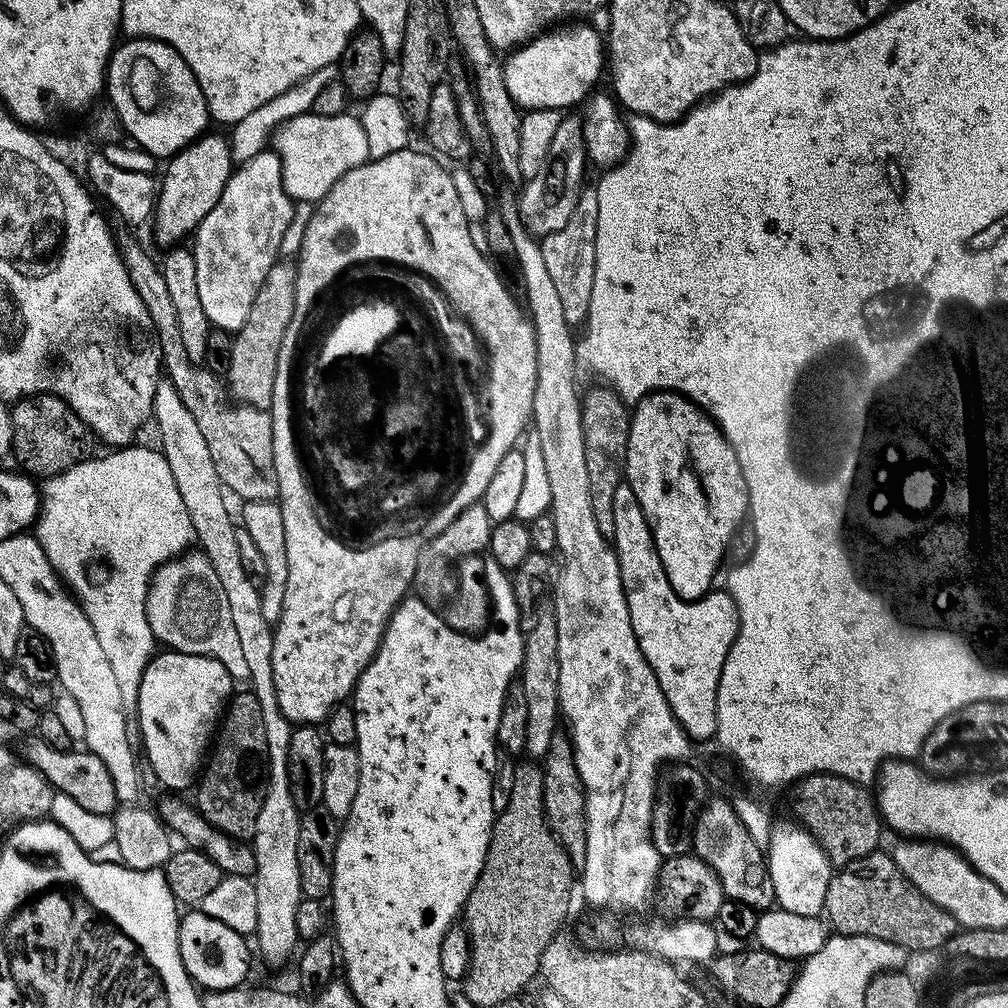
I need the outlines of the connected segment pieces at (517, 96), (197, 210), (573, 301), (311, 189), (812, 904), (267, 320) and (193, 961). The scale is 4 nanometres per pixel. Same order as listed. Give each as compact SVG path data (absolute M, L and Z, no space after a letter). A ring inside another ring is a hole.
M576 22L573 28L568 26L556 26L551 30L545 30L534 40L521 44L511 53L509 60L503 61L504 81L506 90L510 90L510 98L521 110L533 108L558 108L568 110L571 104L576 104L585 99L597 87L600 80L600 71L606 68L606 44L600 36L591 28L588 22Z
M199 136L192 144L176 153L167 161L164 181L159 181L155 193L154 221L156 220L156 240L163 246L176 246L183 236L191 237L196 228L210 214L210 210L222 198L224 184L232 176L234 165L228 136Z
M586 186L580 192L570 221L553 234L541 239L540 249L545 259L557 295L561 299L566 322L573 328L587 319L590 295L593 294L594 266L597 258L598 196L595 187Z
M310 111L298 118L290 118L276 129L270 144L280 160L286 194L296 202L323 200L342 174L367 164L370 159L366 131L352 114L319 116Z
M793 826L789 832L779 833L778 844L780 849L769 851L766 856L766 874L772 879L775 903L781 908L790 910L790 914L803 916L820 916L824 912L826 890L832 881L834 865L828 855L821 850L811 834ZM797 848L800 853L791 856L790 853Z
M288 258L277 259L276 264L270 266L270 274L266 274L266 278L254 298L254 306L250 306L250 314L246 314L246 322L232 338L230 370L226 377L226 383L228 383L229 390L232 391L233 401L248 404L251 408L271 409L274 398L274 374L278 370L278 350L282 350L282 338L286 338L286 330L292 327L296 319L294 314L295 293L296 264Z
M188 910L181 915L180 918L180 953L182 954L182 962L188 971L188 977L192 980L193 984L199 986L201 989L209 992L221 992L222 990L230 990L231 988L239 988L245 983L244 979L248 976L248 948L250 952L250 944L245 937L238 935L234 930L230 930L230 926L226 926L226 922L218 922L218 918L210 918L202 911Z

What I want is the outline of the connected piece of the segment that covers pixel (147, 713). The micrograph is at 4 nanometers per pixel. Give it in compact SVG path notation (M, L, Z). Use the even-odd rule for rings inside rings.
M171 650L161 653L153 655L144 668L134 713L140 719L140 740L153 774L168 788L191 789L218 721L233 695L234 679L213 656L191 656Z

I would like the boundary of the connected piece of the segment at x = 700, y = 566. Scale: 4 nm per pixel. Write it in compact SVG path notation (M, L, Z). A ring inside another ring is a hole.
M652 392L649 396L642 397L641 400L635 401L630 412L630 438L628 439L628 457L624 463L624 471L626 482L634 490L644 511L644 517L648 519L648 527L652 529L652 541L656 543L656 553L662 562L664 573L672 589L684 600L699 600L700 597L708 595L713 587L712 579L716 576L716 567L719 566L720 559L724 556L724 547L727 546L728 539L735 534L736 527L743 520L745 523L746 517L749 515L748 487L746 478L742 474L742 466L716 421L703 408L699 408L693 400L688 400L678 392Z

